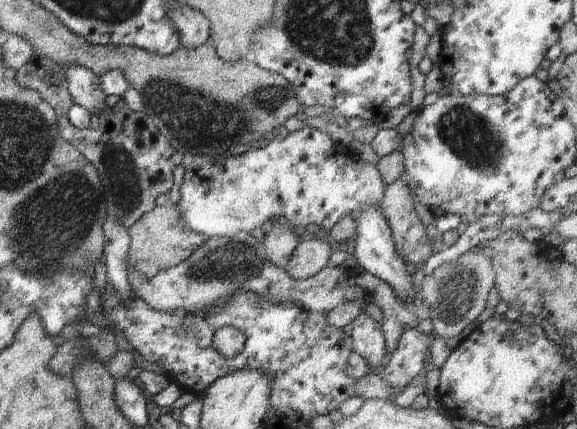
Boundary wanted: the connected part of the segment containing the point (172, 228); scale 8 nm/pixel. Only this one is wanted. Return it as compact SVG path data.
M168 203L161 207L155 206L127 230L131 238L127 262L129 270L134 269L145 279L152 278L162 272L162 269L177 267L208 240L206 235L194 232L181 223L182 215L178 205Z

